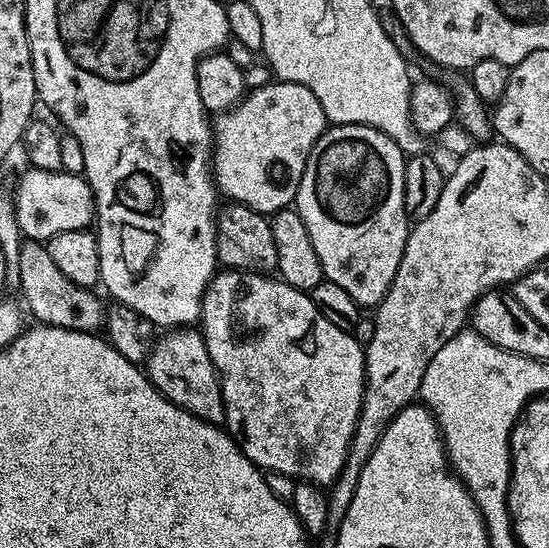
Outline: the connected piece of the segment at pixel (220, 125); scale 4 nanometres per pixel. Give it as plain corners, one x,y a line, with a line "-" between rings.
287,80
273,83
251,87
237,106
217,113
212,120
212,171
219,193
227,201
243,204
263,214
281,212
297,201
308,154
312,154
312,146
316,146
328,127
324,106
320,106
316,94
312,94
308,86

